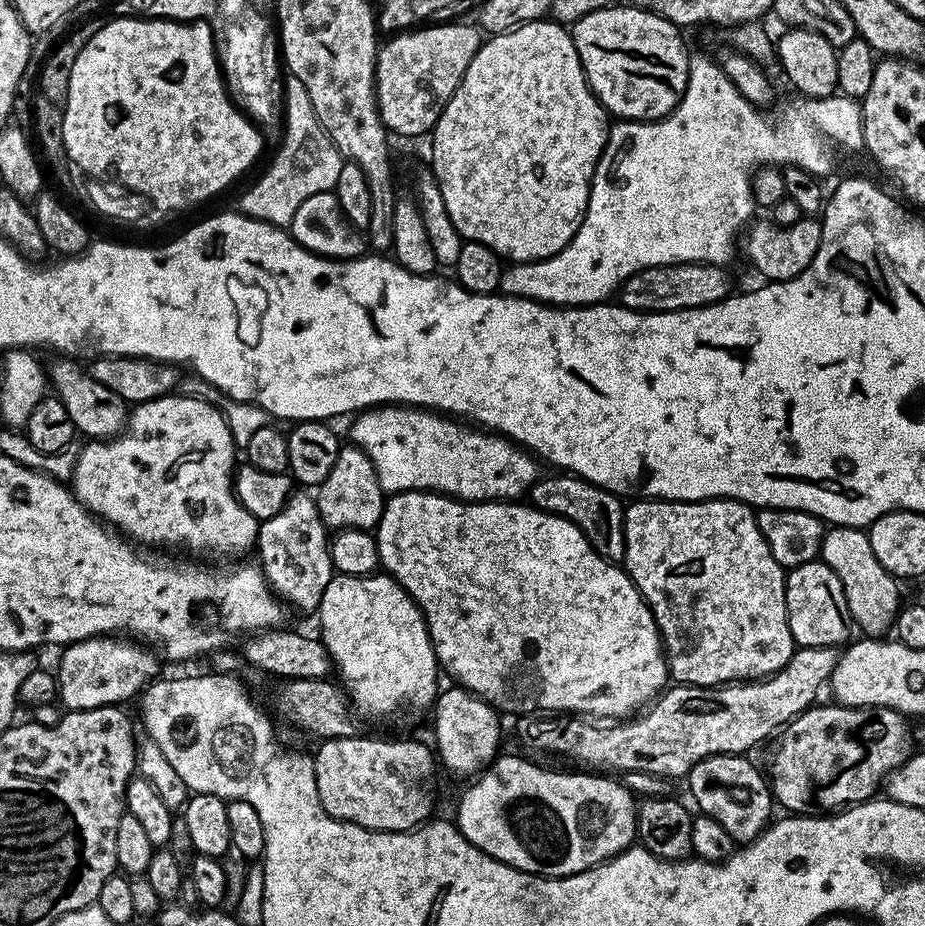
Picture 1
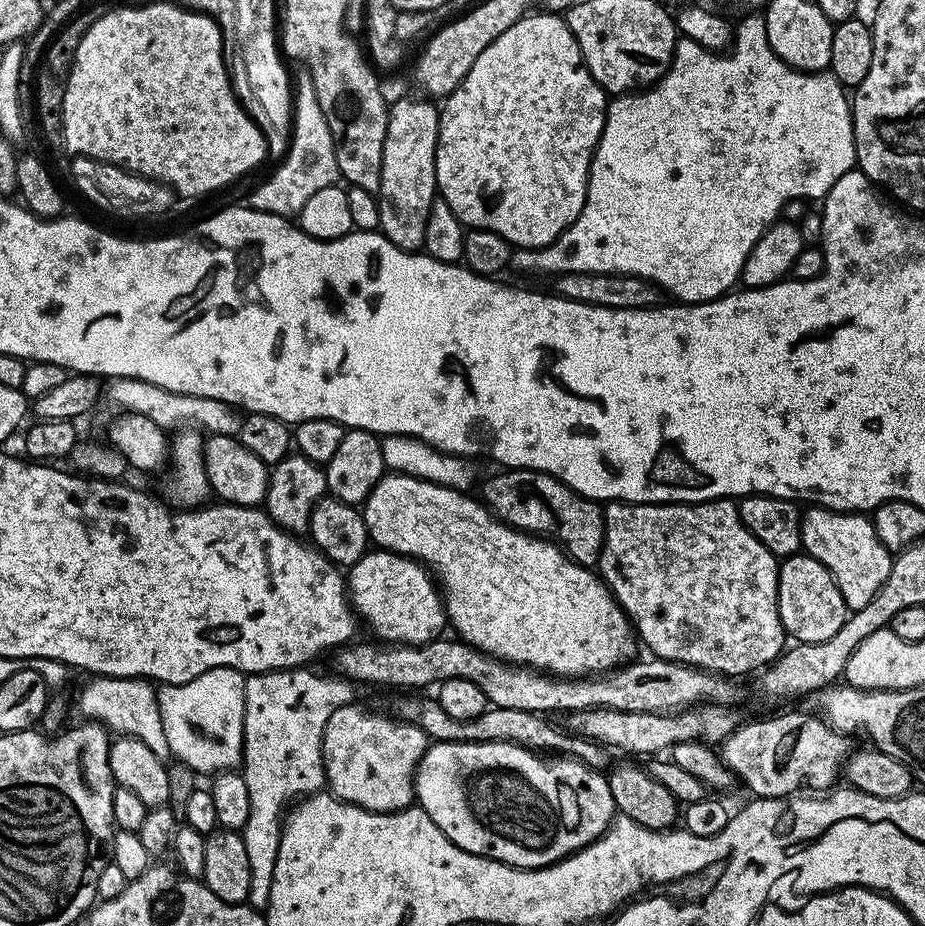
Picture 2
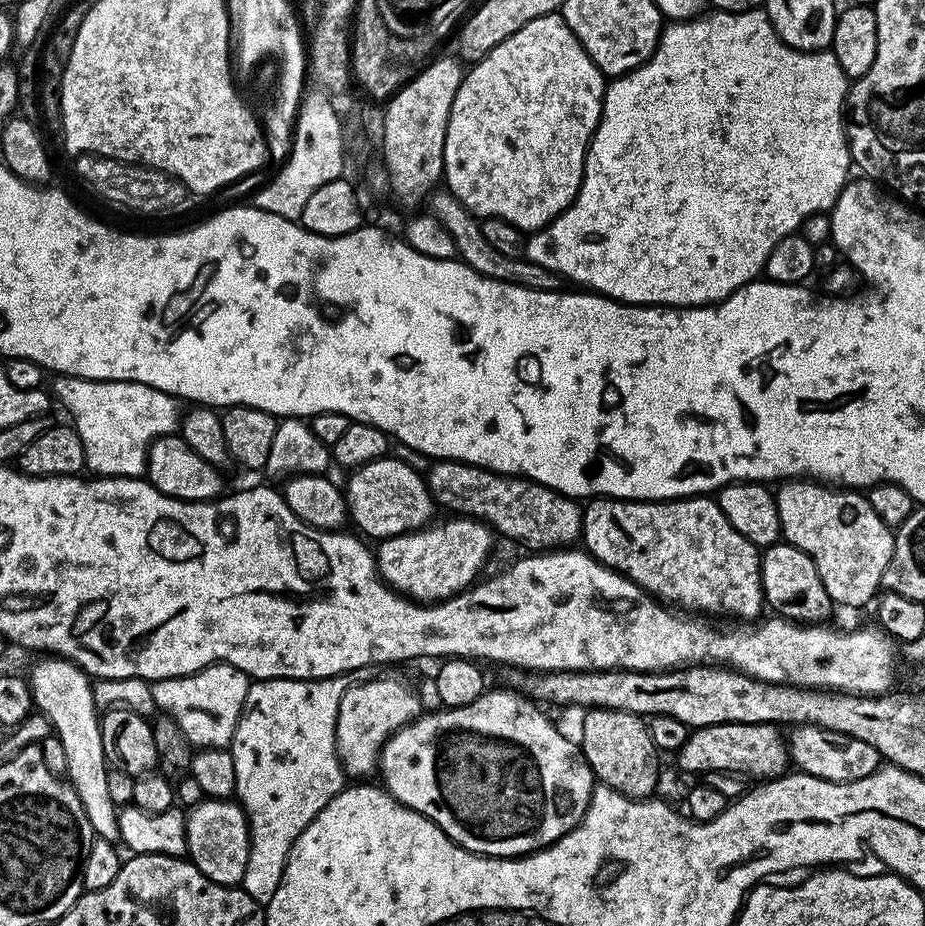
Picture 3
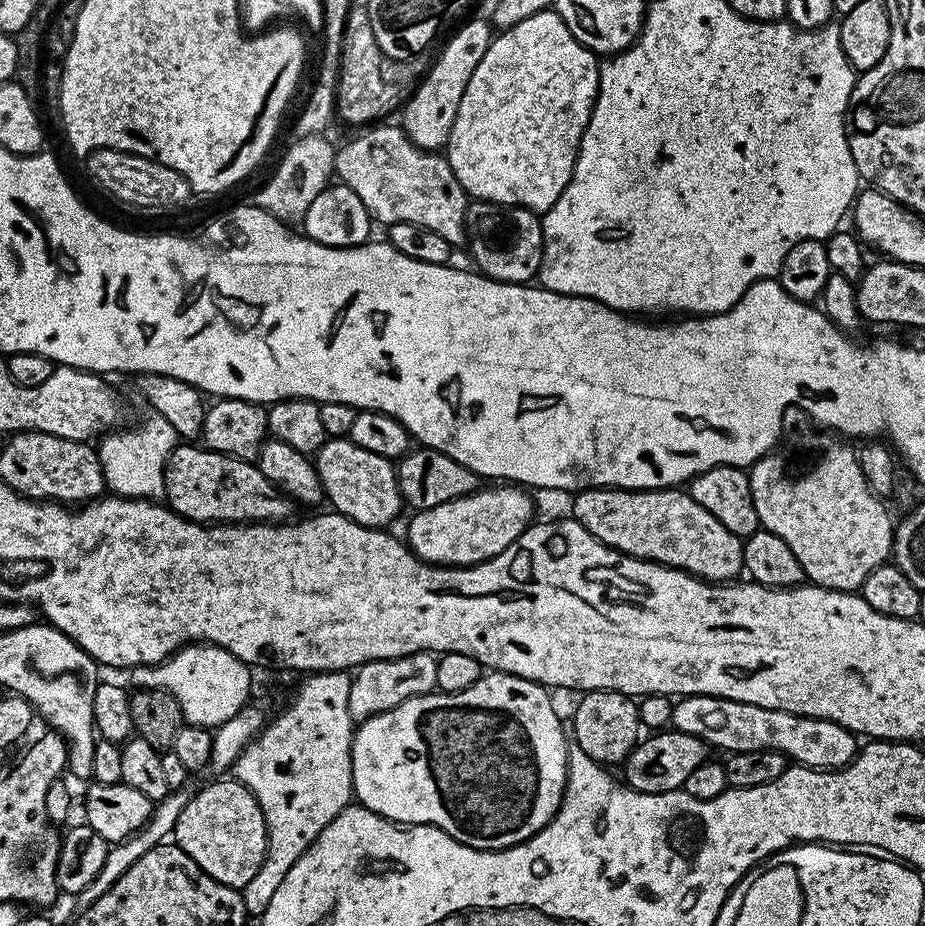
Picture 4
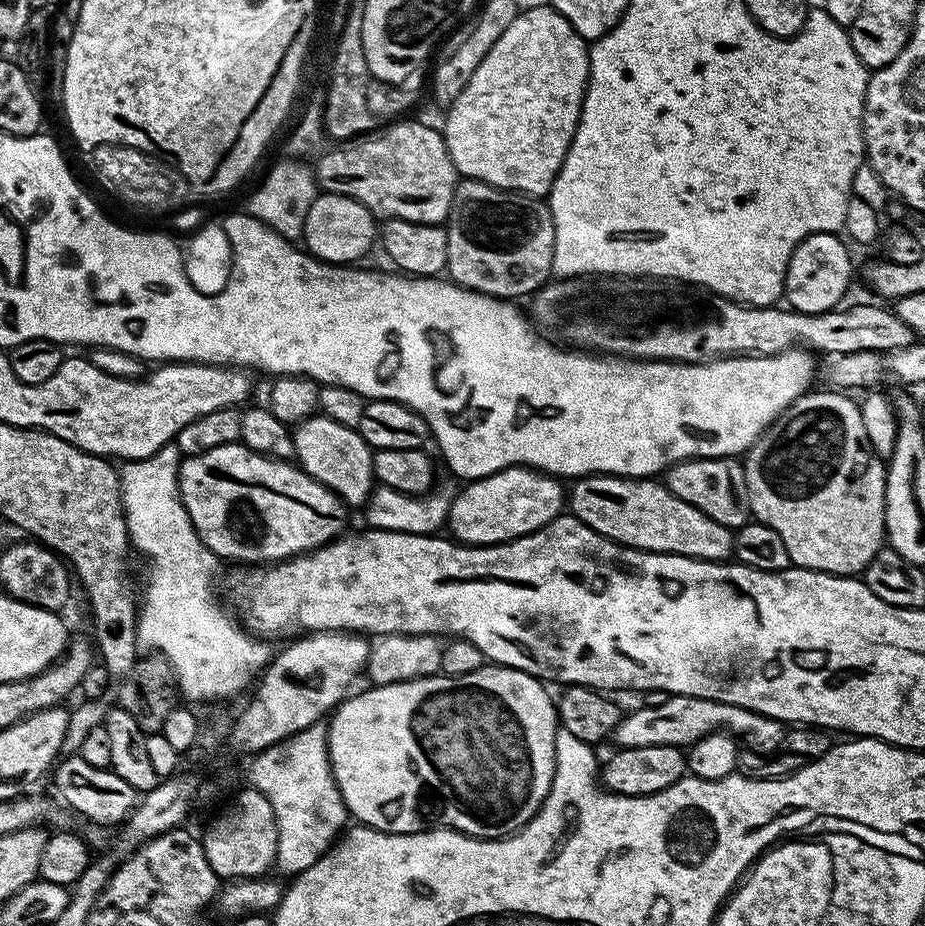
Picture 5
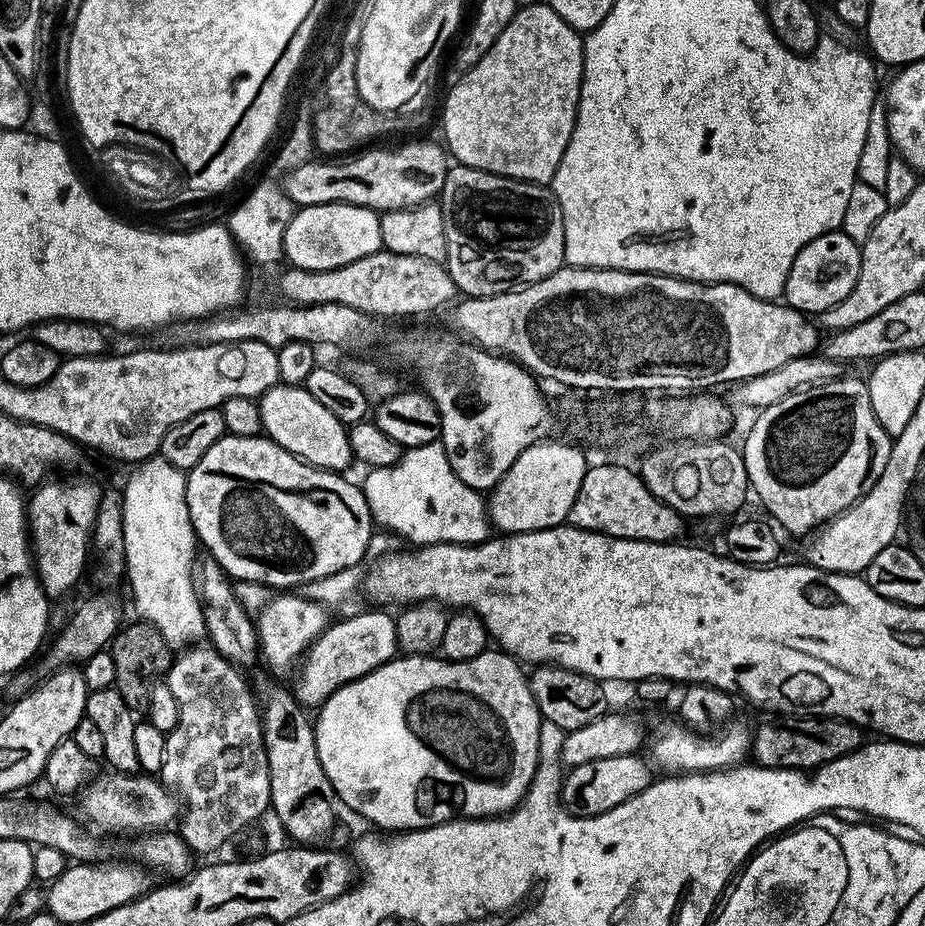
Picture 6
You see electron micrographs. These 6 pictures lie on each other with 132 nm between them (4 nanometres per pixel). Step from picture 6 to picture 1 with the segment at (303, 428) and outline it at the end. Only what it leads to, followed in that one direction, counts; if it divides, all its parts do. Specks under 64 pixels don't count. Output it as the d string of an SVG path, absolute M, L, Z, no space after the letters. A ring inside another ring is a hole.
M410 491L389 495L384 502L382 518L374 529L379 563L387 575L408 591L408 597L424 615L437 665L443 671L445 668L459 687L467 688L473 696L485 700L492 708L501 713L515 714L579 714L584 718L603 718L608 722L619 722L637 715L665 691L670 680L664 642L660 638L660 627L656 624L651 606L644 601L644 595L637 590L623 567L599 556L574 522L555 516L553 512L520 503L524 502L465 502L438 492Z

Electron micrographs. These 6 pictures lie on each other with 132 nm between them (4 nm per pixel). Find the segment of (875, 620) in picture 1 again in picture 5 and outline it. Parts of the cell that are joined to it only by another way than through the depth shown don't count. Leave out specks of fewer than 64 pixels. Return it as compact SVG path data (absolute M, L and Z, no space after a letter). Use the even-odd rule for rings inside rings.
M810 390L805 396L799 396L792 405L790 405L787 410L784 411L782 415L779 416L773 424L765 430L752 444L751 448L748 449L746 455L743 457L742 463L744 466L744 473L746 474L746 490L748 491L748 497L750 498L750 510L752 511L752 516L755 517L759 523L770 526L770 530L775 530L778 533L778 538L782 538L782 546L786 546L786 554L788 555L789 561L797 568L809 568L815 572L829 572L832 576L851 576L853 578L859 577L863 573L864 569L867 568L868 563L873 560L873 558L879 554L881 548L885 547L886 537L885 537L885 527L884 527L884 495L886 494L887 488L887 478L885 476L886 464L881 457L877 456L875 452L872 451L870 442L866 438L866 426L862 423L862 414L860 413L860 405L854 399L851 400L851 395L845 394L840 390L829 390L830 392L816 392L816 390Z

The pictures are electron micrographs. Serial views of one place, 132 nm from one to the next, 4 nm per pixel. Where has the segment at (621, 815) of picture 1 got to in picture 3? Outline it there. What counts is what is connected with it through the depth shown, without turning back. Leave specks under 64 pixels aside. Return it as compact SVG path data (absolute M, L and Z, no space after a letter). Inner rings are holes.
M499 686L493 690L485 690L474 702L463 704L457 708L441 707L440 712L428 712L416 717L386 741L380 750L379 775L384 775L383 787L394 797L398 803L413 808L427 820L433 820L445 834L465 848L467 852L476 852L479 856L498 856L501 858L515 858L526 856L530 852L539 852L542 848L551 846L556 840L561 840L570 830L578 826L578 822L588 809L592 797L594 777L590 766L586 762L584 753L580 751L575 739L567 740L542 713L539 712L537 701L507 687Z

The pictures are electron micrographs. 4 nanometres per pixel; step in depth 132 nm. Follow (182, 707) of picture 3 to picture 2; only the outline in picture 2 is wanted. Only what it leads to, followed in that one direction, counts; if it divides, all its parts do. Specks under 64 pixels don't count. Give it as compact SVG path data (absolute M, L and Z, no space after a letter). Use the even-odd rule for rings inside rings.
M215 668L198 674L185 684L169 684L159 689L163 729L171 755L197 774L217 774L236 770L244 759L244 681L245 673L236 668Z

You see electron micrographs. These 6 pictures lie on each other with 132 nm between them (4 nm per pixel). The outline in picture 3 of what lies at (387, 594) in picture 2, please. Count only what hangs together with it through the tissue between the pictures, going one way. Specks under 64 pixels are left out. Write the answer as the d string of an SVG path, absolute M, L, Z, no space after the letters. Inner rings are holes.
M453 515L441 524L429 523L415 532L388 536L375 545L374 555L380 578L388 587L417 602L435 602L457 596L477 583L480 571L492 552L494 533L471 516Z

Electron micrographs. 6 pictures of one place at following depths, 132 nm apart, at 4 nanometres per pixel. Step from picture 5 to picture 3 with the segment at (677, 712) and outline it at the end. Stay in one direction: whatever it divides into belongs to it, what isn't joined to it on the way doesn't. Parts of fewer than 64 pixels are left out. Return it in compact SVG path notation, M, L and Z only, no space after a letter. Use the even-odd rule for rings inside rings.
M797 724L787 733L786 743L791 763L799 771L835 784L858 782L858 778L866 778L882 767L882 757L878 750L874 750L874 746L862 742L862 738L850 738L834 730Z

